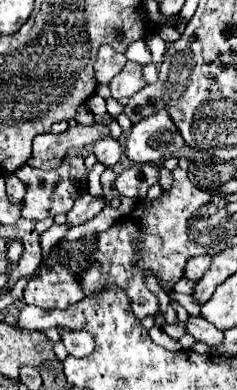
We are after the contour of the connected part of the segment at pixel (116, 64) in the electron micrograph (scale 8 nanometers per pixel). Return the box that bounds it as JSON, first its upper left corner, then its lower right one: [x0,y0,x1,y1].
[93,45,127,84]

